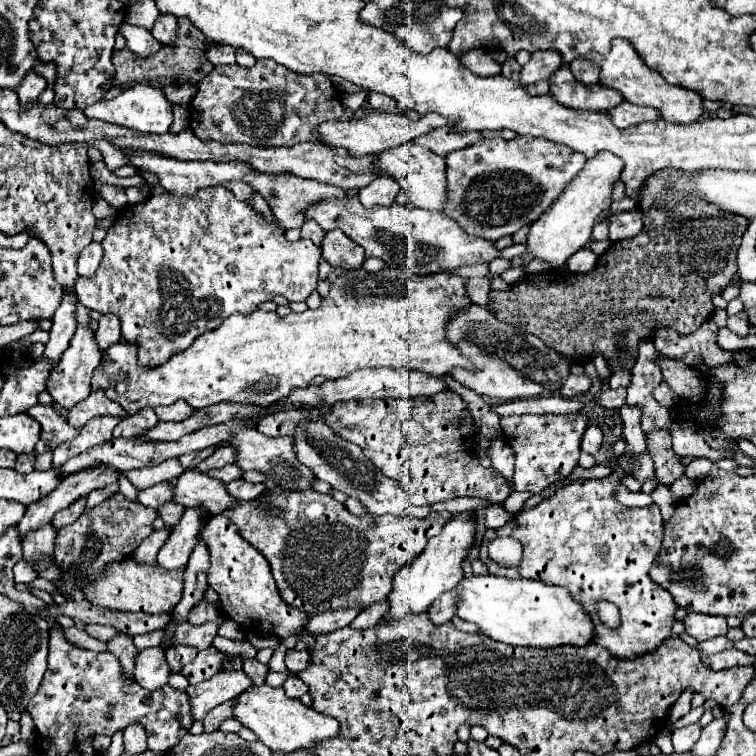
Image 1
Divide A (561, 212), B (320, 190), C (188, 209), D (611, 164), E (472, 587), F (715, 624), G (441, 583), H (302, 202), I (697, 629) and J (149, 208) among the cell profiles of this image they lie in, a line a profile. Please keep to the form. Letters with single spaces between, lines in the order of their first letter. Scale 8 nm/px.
A D
B H
C J
E
F I
G

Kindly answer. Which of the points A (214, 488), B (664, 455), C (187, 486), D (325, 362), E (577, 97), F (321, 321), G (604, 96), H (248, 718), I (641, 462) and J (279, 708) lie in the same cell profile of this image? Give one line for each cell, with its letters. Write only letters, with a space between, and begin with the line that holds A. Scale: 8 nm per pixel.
A C
B
D F
E G
H J
I

